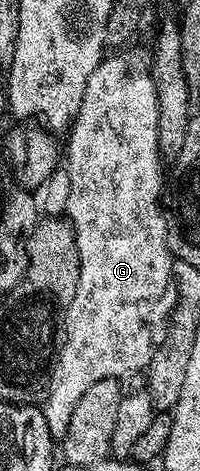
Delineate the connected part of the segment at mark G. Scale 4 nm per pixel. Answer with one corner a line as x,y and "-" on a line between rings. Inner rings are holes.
108,55
100,62
100,66
90,75
86,83
86,95
82,95
82,103
75,117
72,119
68,137
68,149
66,145
66,168
70,175
70,199
66,210
67,220
71,221
76,232
76,242
78,243
78,263
80,264
80,274
78,275
78,291
74,291
74,303
70,303
70,311
66,315
64,324
64,342
60,348
60,354
56,357
56,366
52,372
52,382
48,388
46,399
42,403
46,423
50,427
50,435
53,439
63,439
70,425
70,415
74,415
74,407
94,383
102,383
102,379
124,379
127,373
136,373
147,370
152,350
154,348
154,337
152,341
152,329
148,326
148,320
152,317
152,308
164,297
164,292
169,292
172,276
172,262
174,260
170,250
168,250
168,219
165,206
160,205
160,192
164,189
164,165
160,144
158,143
158,91
152,81
151,72
139,69
136,65
131,65
120,55

